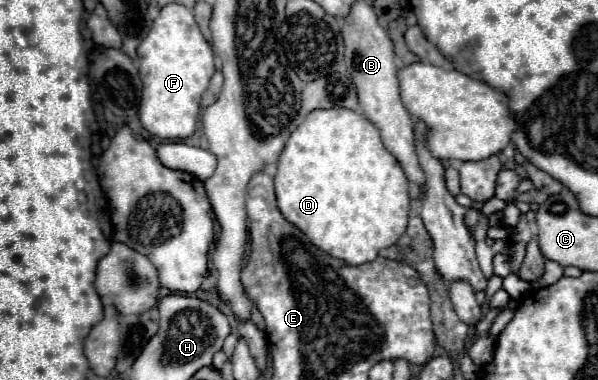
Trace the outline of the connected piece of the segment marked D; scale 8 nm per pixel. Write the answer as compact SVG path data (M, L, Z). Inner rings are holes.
M315 109L305 117L287 139L277 161L275 193L279 211L287 221L297 225L313 245L349 265L373 261L379 249L395 245L407 227L409 181L399 161L385 149L379 129L367 117L351 109Z

